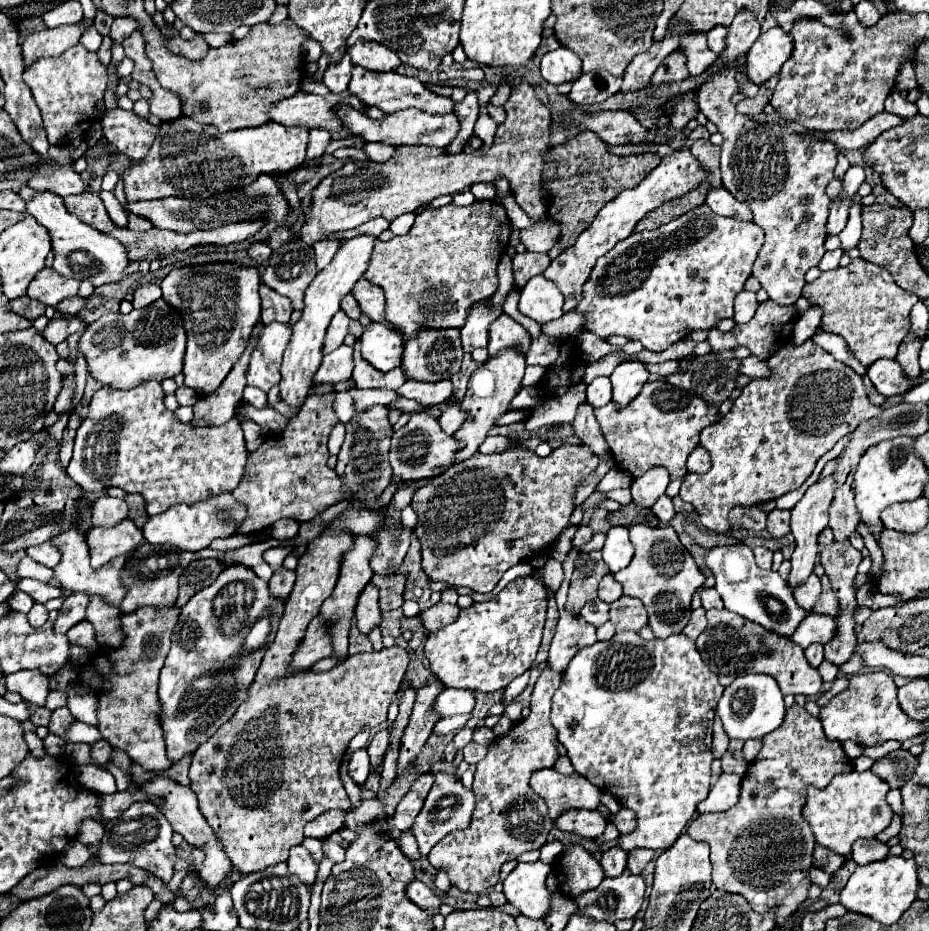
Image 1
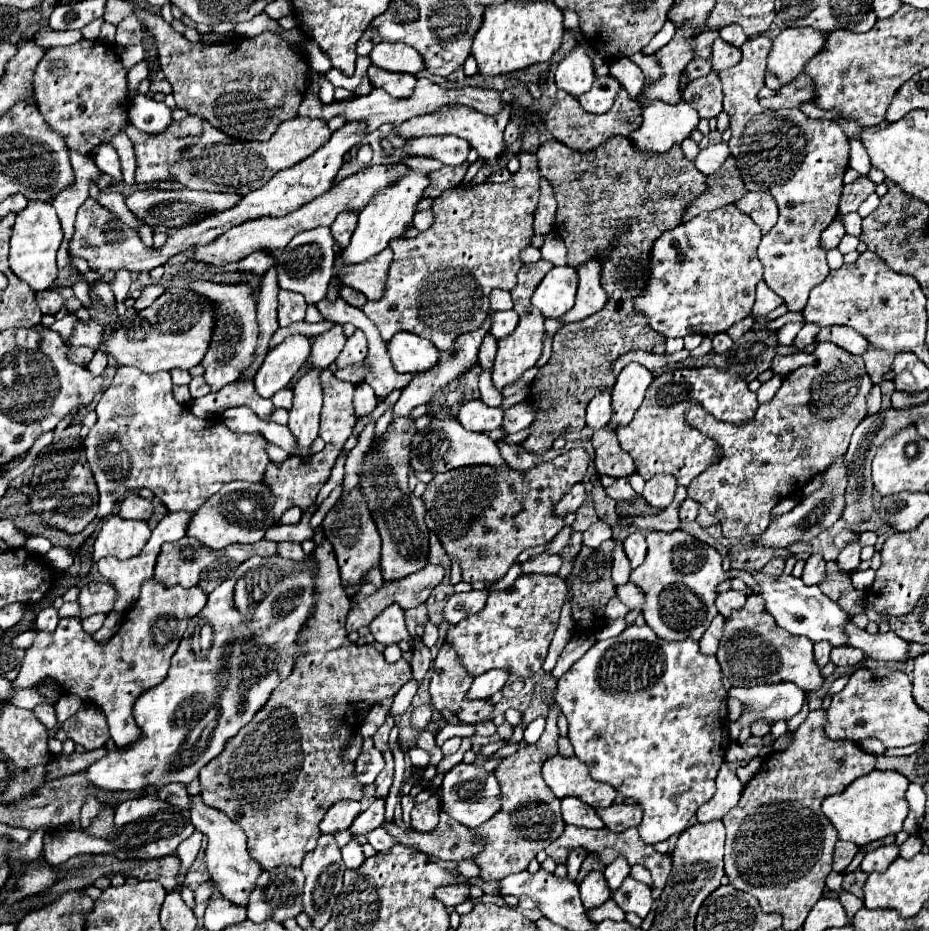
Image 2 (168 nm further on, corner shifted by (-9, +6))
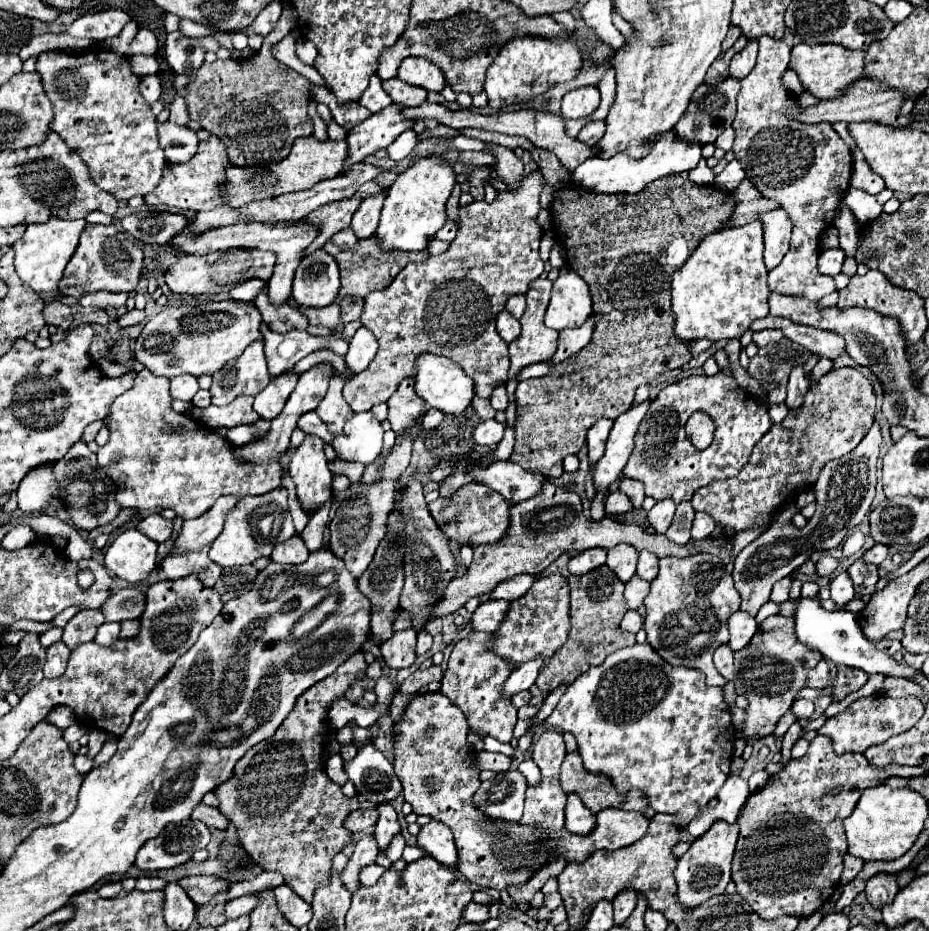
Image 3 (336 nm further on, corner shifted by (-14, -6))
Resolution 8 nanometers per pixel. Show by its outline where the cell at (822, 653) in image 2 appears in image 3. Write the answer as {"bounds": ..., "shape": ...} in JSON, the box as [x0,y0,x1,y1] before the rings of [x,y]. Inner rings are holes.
{"bounds":[807,659,829,689],"shape":[[[825,659],[819,661],[819,665],[809,673],[807,677],[807,687],[815,687],[815,689],[825,689],[829,685],[829,665]]]}

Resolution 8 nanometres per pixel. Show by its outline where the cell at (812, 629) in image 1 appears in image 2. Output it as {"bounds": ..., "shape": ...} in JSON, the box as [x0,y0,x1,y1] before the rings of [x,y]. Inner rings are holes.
{"bounds":[850,623,908,661],"shape":[[[850,623],[850,645],[862,649],[866,655],[872,655],[872,659],[882,661],[906,661],[908,659],[908,643],[896,637],[894,631],[876,633],[870,635],[866,629],[858,629],[854,623]]]}

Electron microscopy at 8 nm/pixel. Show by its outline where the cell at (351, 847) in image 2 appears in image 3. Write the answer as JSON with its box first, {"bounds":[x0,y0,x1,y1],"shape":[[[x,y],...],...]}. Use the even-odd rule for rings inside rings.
{"bounds":[359,863,385,885],"shape":[[[373,863],[373,865],[367,865],[367,867],[363,867],[363,869],[359,871],[359,881],[361,881],[363,885],[375,885],[377,879],[379,879],[383,873],[385,873],[385,867]]]}

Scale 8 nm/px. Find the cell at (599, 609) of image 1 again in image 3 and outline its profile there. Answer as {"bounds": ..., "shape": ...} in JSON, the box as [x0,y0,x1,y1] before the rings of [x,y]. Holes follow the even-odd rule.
{"bounds":[621,611,643,633],"shape":[[[637,611],[625,613],[625,617],[623,617],[623,621],[621,621],[621,629],[631,631],[631,633],[637,633],[641,627],[643,627],[643,619],[639,617]]]}

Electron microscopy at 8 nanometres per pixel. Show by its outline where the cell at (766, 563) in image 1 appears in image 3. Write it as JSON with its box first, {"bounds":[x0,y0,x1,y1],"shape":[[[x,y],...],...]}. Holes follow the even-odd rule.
{"bounds":[771,577,791,603],"shape":[[[783,577],[773,585],[771,591],[771,601],[773,603],[783,603],[789,599],[789,589],[791,589],[791,577]]]}

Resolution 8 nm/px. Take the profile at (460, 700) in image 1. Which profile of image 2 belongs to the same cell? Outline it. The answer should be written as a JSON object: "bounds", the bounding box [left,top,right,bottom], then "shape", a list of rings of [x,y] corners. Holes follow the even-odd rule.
{"bounds":[468,669,510,699],"shape":[[[492,669],[486,671],[482,675],[478,675],[468,691],[470,699],[478,699],[478,697],[492,697],[496,691],[500,691],[510,679],[510,671],[506,669]]]}

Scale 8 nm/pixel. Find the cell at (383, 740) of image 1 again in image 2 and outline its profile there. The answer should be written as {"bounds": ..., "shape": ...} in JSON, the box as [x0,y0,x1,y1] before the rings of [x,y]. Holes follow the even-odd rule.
{"bounds":[374,749,394,801],"shape":[[[384,749],[384,759],[386,759],[386,767],[374,781],[374,785],[376,785],[376,795],[374,797],[382,799],[382,801],[386,801],[386,797],[390,793],[390,787],[392,787],[392,779],[394,779],[394,759],[392,759],[390,749]]]}

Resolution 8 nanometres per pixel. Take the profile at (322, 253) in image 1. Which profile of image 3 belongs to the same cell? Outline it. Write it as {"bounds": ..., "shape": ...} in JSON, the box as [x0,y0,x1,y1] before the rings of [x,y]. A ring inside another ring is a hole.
{"bounds":[351,195,385,239],"shape":[[[385,195],[367,197],[361,203],[361,207],[355,211],[353,221],[351,221],[351,229],[355,231],[355,235],[359,239],[369,239],[375,233],[377,223],[379,223],[379,213],[383,207],[383,199],[385,199]]]}

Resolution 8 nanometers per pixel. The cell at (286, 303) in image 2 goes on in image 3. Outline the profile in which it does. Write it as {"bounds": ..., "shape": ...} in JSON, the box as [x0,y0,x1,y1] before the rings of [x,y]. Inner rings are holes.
{"bounds":[255,286,307,333],"shape":[[[267,286],[263,287],[255,297],[255,307],[261,311],[262,320],[267,323],[267,327],[275,333],[289,333],[291,329],[307,329],[307,317],[291,307],[289,303],[283,303],[279,307],[271,305],[267,299]]]}

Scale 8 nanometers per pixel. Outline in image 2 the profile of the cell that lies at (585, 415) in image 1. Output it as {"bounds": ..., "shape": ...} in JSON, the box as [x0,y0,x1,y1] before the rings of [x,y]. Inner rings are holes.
{"bounds":[592,427,636,479],"shape":[[[610,427],[594,433],[592,445],[596,451],[596,459],[594,459],[596,471],[600,475],[620,479],[620,477],[628,477],[636,471],[634,461],[630,461],[628,453],[622,453],[622,447],[618,445],[616,433],[610,433]]]}

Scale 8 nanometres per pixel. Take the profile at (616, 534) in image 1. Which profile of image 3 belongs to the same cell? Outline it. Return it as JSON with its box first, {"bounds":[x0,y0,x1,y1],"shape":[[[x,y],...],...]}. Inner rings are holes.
{"bounds":[637,551,657,581],"shape":[[[641,551],[639,553],[639,563],[637,563],[637,575],[645,581],[653,581],[657,577],[657,557],[649,551]]]}

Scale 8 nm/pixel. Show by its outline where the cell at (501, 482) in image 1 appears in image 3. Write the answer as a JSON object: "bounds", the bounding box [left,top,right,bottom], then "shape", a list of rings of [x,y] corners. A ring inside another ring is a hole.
{"bounds":[429,483,511,547],"shape":[[[467,483],[467,485],[459,487],[451,497],[445,497],[445,499],[439,497],[429,503],[429,513],[435,519],[435,523],[439,525],[439,529],[451,541],[459,543],[459,547],[493,545],[499,539],[507,537],[509,511],[511,511],[511,505],[503,497],[499,497],[499,493],[495,493],[493,489],[489,489],[487,485],[481,485],[481,483]]]}

